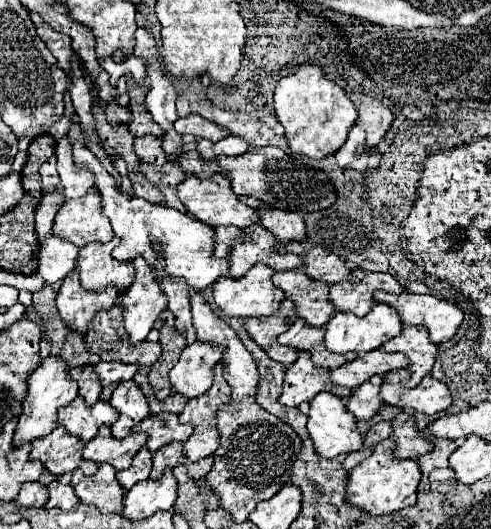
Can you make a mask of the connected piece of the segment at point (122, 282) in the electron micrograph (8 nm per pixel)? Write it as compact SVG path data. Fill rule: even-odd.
M113 237L109 243L89 243L81 249L77 267L81 275L81 285L85 289L103 289L115 285L119 291L125 291L133 283L133 263L113 259L111 251L119 245L119 237Z

